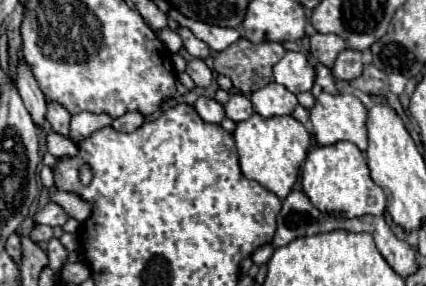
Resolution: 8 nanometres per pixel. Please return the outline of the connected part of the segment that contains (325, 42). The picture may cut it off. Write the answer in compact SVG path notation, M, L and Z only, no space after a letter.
M312 34L310 36L310 48L312 54L326 66L332 68L336 56L346 48L346 42L338 34Z

